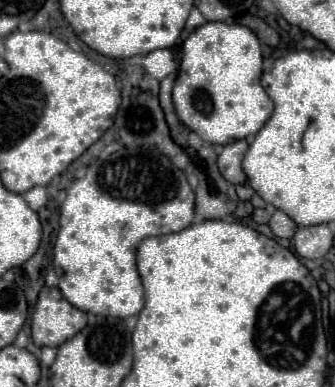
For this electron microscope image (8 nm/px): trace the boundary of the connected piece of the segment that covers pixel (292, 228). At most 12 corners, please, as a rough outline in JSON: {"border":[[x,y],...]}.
{"border":[[283,211],[271,215],[269,227],[277,237],[291,237],[295,221]]}

